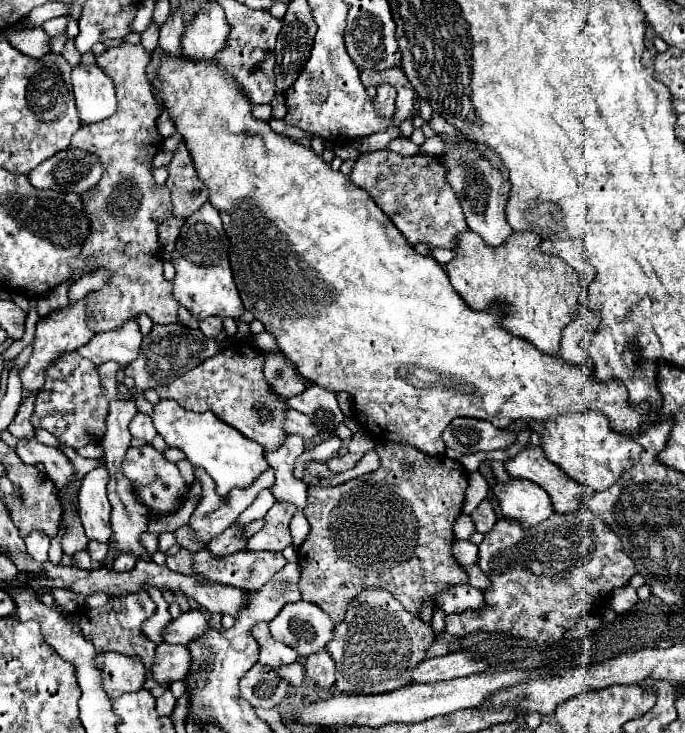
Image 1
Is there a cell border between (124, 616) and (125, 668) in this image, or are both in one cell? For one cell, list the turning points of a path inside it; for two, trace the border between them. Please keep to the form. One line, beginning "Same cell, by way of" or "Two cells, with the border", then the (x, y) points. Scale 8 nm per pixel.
Two cells, with the border (99, 654), (116, 652), (125, 655), (127, 658), (139, 659), (139, 662), (142, 662), (146, 668), (146, 682), (143, 688)

